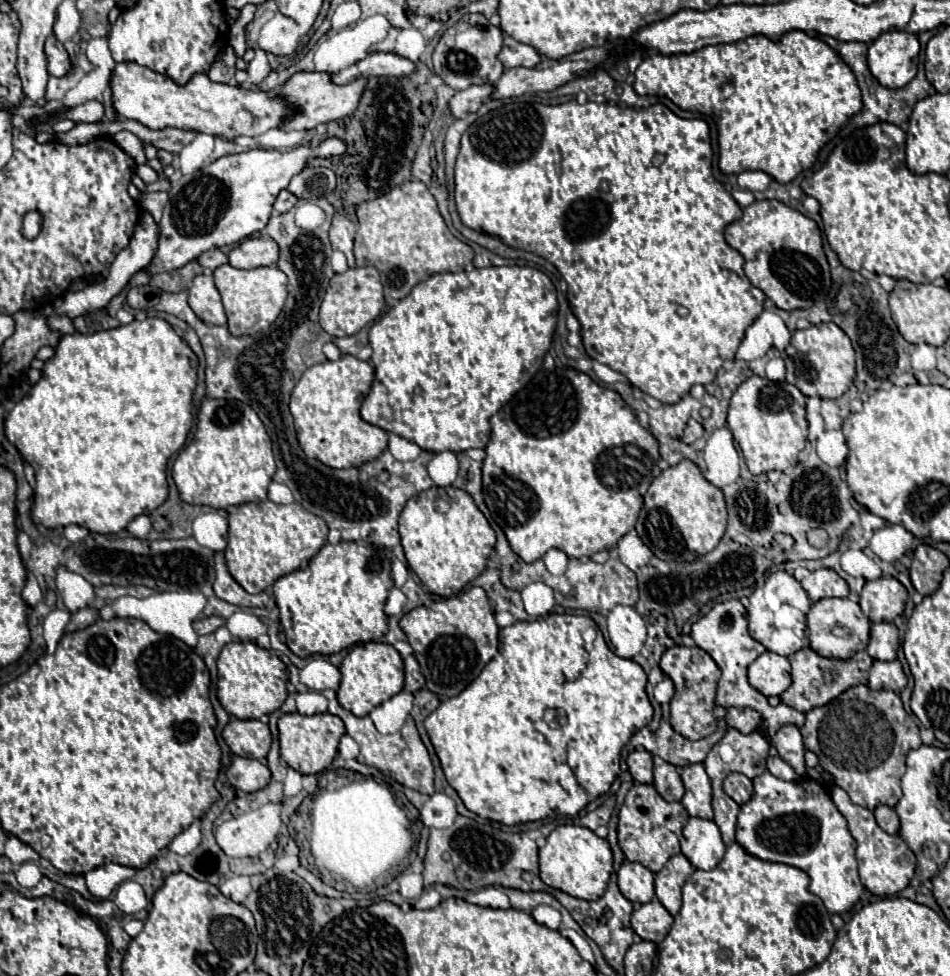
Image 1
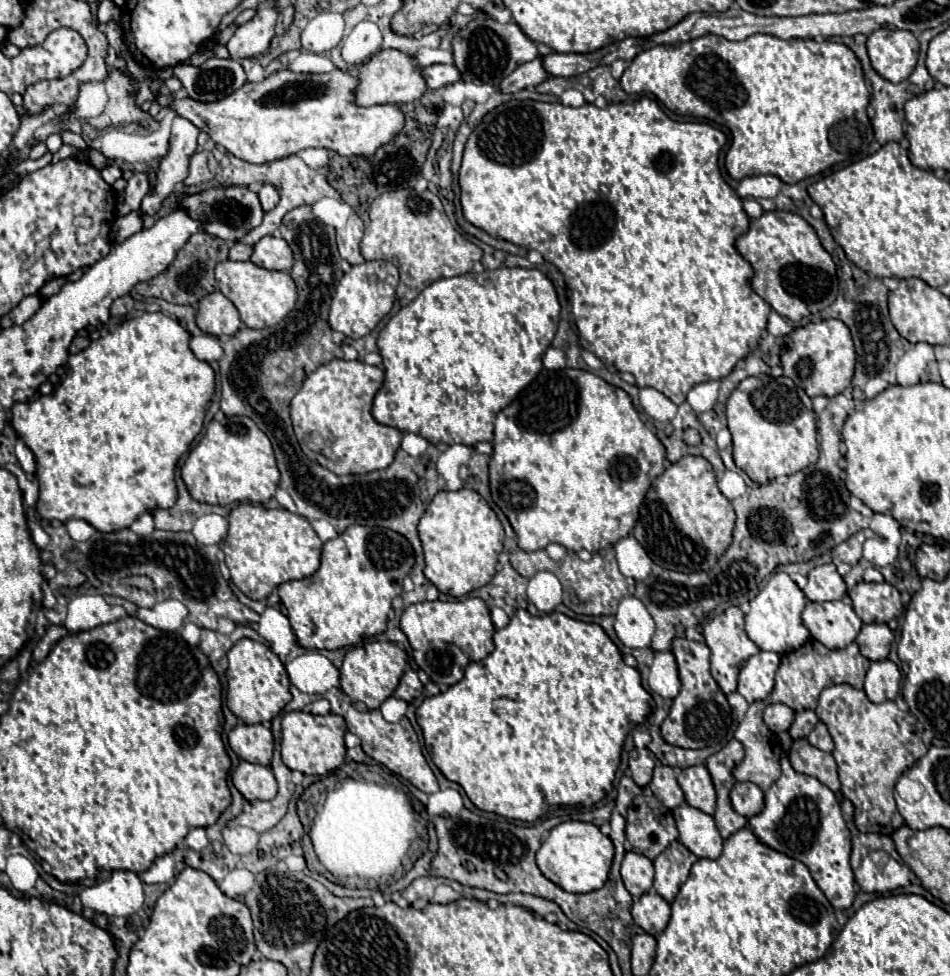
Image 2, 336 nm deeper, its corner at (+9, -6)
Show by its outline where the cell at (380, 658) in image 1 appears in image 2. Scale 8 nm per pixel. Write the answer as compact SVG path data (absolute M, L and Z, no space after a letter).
M368 640L346 652L342 668L340 668L340 686L342 686L344 694L350 696L352 702L362 702L370 710L374 710L386 698L390 698L392 692L396 690L396 686L404 674L404 668L406 668L406 658L408 658L406 652L392 642Z

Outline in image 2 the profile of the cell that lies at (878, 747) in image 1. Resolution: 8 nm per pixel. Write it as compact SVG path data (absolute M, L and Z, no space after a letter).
M850 684L824 688L818 700L816 716L822 724L826 724L834 740L832 756L838 764L842 794L854 806L856 828L860 832L890 836L904 824L904 818L896 810L894 784L906 768L928 752L916 728L916 718L910 712L898 710L892 700L872 704L864 690L856 690Z

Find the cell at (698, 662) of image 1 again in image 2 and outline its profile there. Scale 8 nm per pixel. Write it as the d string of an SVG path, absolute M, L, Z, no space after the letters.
M674 638L672 654L680 672L680 694L672 700L670 712L662 722L662 738L678 748L706 748L718 744L732 726L732 710L710 674L710 648L704 642Z

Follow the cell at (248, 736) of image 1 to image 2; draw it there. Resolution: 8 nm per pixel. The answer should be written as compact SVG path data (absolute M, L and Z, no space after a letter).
M240 722L228 734L228 744L240 760L270 766L274 738L272 738L272 732L268 728L264 728L262 724L248 726L248 724Z

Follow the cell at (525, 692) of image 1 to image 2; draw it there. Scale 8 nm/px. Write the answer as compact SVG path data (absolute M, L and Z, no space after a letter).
M520 608L520 610L516 610L514 618L508 622L506 628L494 632L494 644L496 644L496 648L486 660L468 664L466 674L458 684L450 686L446 692L442 692L438 696L426 698L420 704L420 708L416 710L416 720L422 728L424 744L432 756L432 762L450 782L456 782L464 788L466 796L470 798L470 802L476 808L480 808L484 812L494 812L504 818L534 822L540 816L544 816L546 812L554 810L556 806L576 806L576 804L594 806L598 800L602 800L612 790L612 782L616 776L616 768L620 764L620 752L622 752L626 734L634 726L642 724L652 710L652 696L644 690L638 670L628 666L622 660L622 654L618 652L614 642L604 634L604 630L598 624L574 620L560 612L532 616Z

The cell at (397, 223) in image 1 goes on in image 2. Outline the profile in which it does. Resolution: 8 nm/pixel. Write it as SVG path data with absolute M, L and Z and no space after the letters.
M414 190L386 192L370 204L368 216L370 216L370 224L364 230L364 238L360 242L360 252L362 252L364 260L388 260L398 268L400 282L396 288L396 296L400 302L414 300L426 286L430 286L432 282L436 282L440 278L452 278L452 276L470 272L472 264L482 258L482 250L476 244L472 244L470 240L466 240L460 232L454 230L448 216L444 214L440 198L436 194L432 194L430 190L420 192L420 194Z

